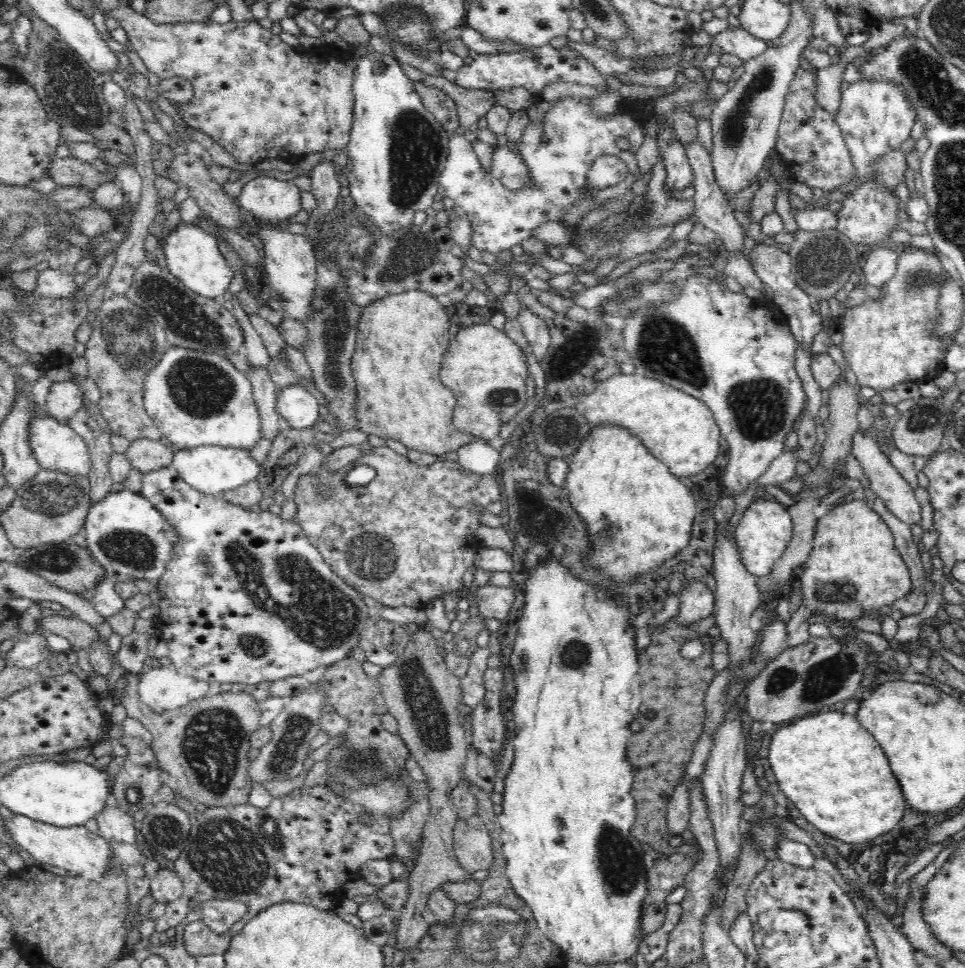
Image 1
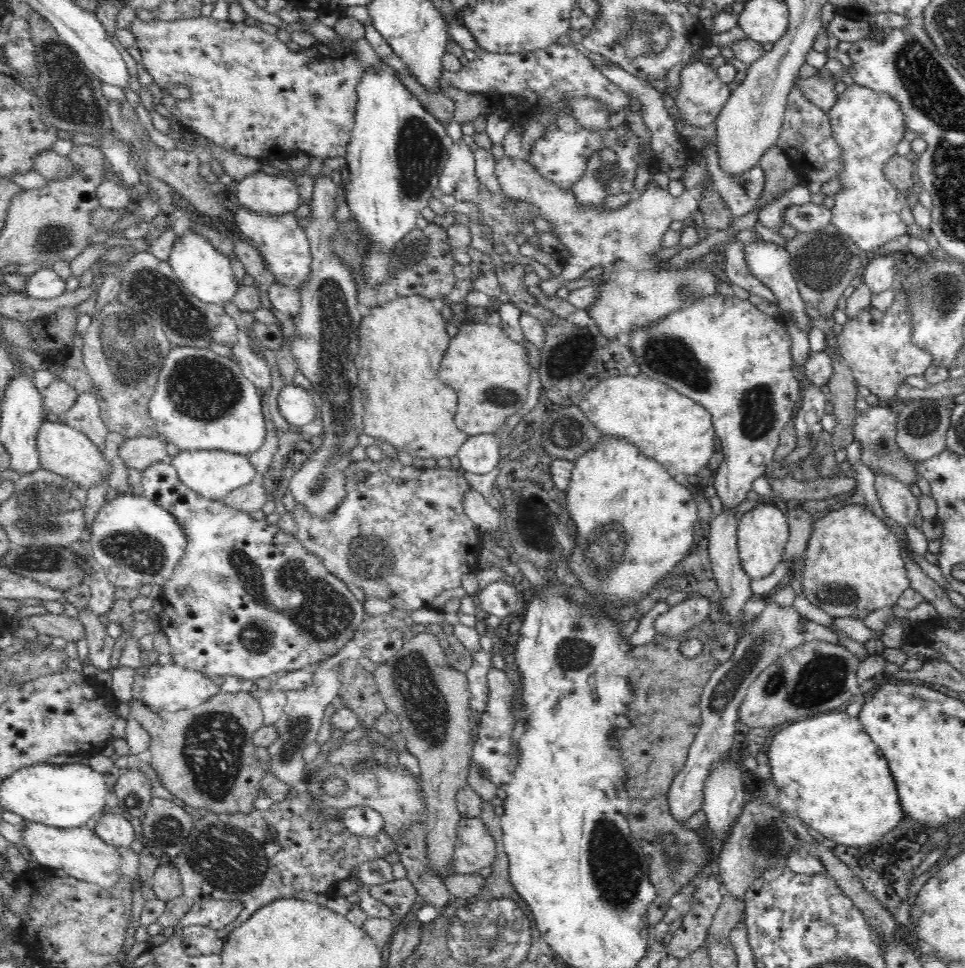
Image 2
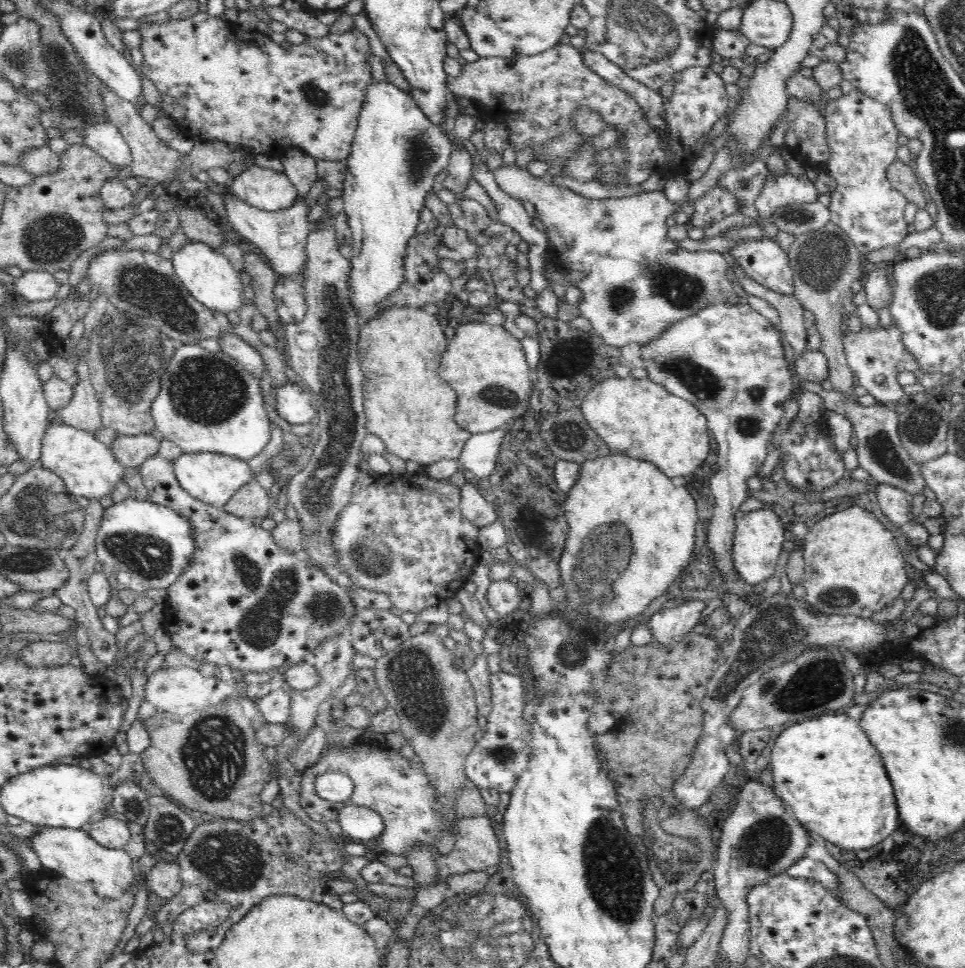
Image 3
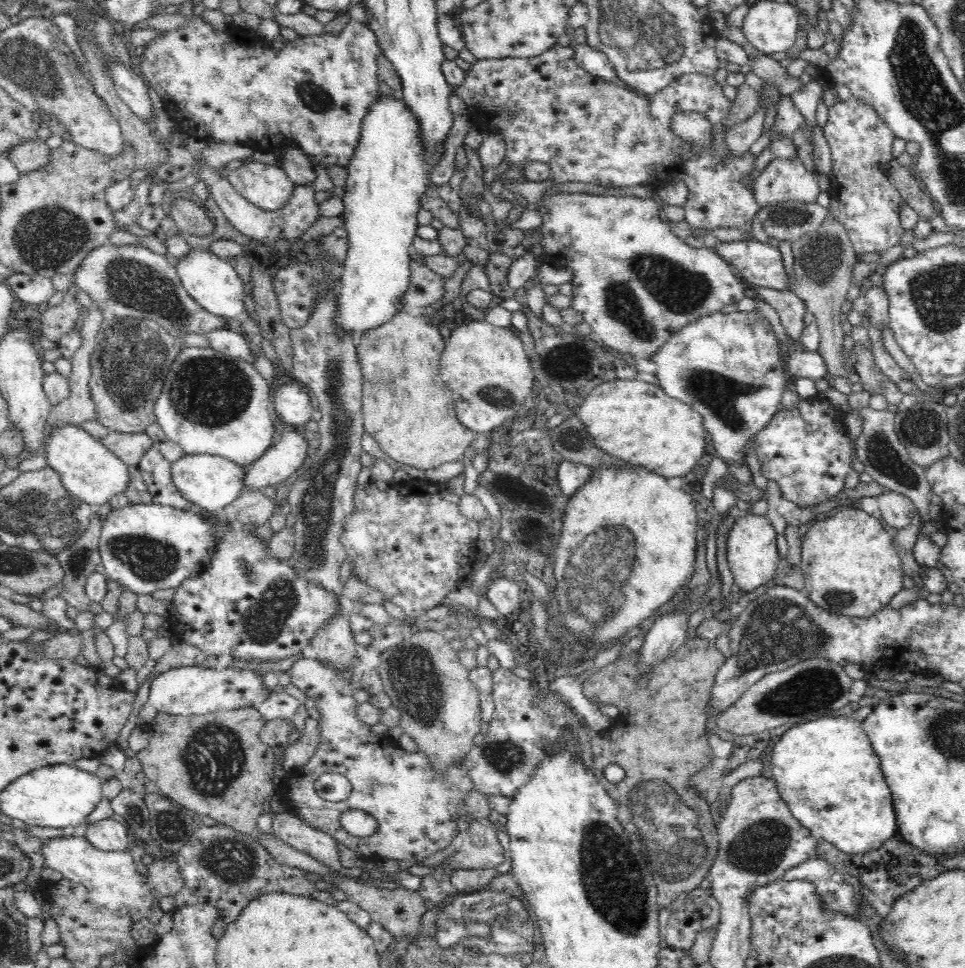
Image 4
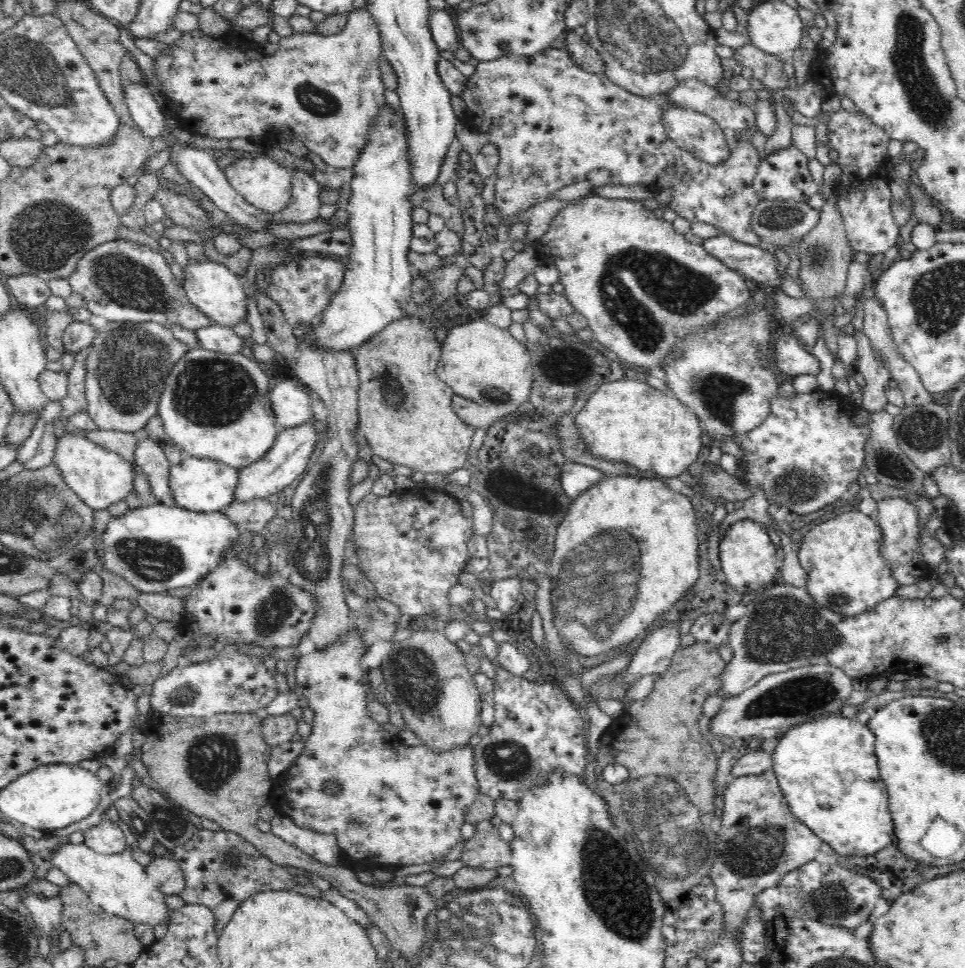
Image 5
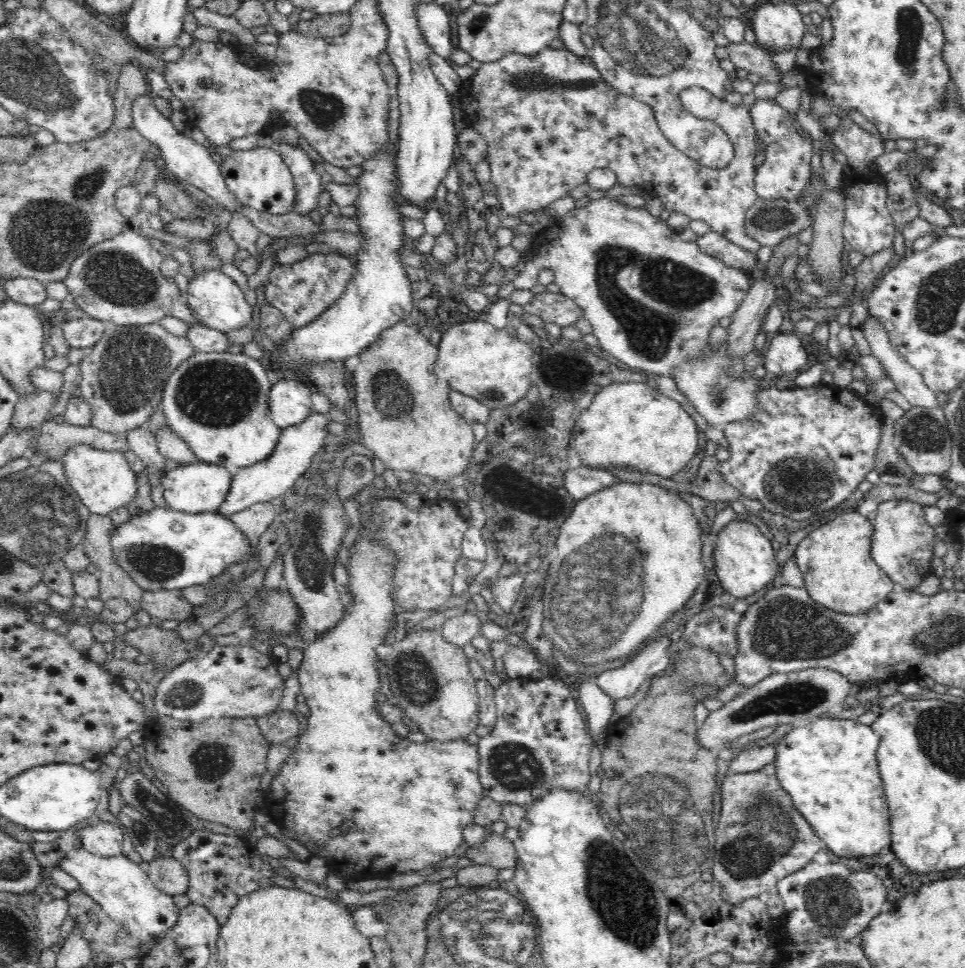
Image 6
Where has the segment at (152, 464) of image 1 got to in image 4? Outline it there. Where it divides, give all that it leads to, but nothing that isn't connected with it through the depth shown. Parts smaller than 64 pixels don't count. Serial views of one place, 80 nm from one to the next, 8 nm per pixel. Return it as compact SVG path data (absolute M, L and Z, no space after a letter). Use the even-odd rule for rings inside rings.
M118 431L108 432L100 441L128 466L137 465L142 454L156 445L146 433L132 434Z

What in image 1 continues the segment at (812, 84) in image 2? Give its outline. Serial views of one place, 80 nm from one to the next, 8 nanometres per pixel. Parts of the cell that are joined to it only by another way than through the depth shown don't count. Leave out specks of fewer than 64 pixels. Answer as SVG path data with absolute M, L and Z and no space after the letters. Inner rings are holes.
M840 63L816 70L813 95L824 110L834 115L840 108L841 94L843 93L840 84L842 84L844 70L846 70L846 66L842 66Z

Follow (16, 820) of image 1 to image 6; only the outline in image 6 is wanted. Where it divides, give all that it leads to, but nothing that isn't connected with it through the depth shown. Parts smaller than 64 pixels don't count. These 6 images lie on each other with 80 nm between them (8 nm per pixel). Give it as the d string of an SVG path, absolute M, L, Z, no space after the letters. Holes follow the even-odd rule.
M76 847L57 866L76 878L80 889L91 896L114 922L125 926L142 945L151 938L160 939L178 922L179 908L172 896L158 890L148 873L124 855L102 857Z

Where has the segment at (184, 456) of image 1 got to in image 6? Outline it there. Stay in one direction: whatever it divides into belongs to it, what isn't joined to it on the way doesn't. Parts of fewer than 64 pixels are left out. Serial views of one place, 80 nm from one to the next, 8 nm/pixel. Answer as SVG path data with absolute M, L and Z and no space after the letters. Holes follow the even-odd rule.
M199 460L194 464L179 465L164 474L161 486L167 507L174 511L190 514L216 513L224 504L232 479L233 475L226 467Z

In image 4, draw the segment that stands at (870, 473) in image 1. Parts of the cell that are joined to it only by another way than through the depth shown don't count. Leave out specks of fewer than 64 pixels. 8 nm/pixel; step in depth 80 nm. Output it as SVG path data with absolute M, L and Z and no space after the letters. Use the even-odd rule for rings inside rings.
M892 490L880 494L877 502L885 524L895 528L895 532L908 528L917 512L911 498Z

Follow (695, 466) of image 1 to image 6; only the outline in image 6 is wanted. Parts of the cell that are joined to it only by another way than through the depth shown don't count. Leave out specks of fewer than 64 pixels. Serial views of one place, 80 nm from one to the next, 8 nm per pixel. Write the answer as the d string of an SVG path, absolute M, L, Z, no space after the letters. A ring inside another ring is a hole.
M622 382L622 384L610 384L610 386L604 386L596 396L594 396L594 402L591 402L589 407L586 407L586 410L582 410L578 420L574 424L574 432L569 437L573 438L574 448L580 457L580 462L582 466L588 468L604 469L607 471L614 470L640 470L644 474L658 474L662 478L671 478L675 474L678 474L684 466L688 464L689 460L692 460L696 448L698 448L698 432L699 428L697 427L694 419L684 411L682 405L676 400L665 396L664 394L657 391L656 388L650 388L642 382Z

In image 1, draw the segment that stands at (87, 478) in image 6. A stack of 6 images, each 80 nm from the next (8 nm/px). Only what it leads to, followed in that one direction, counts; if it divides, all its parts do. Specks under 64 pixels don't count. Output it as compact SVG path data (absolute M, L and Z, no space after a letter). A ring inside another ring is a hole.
M37 413L30 422L30 449L34 457L45 471L54 470L74 476L88 476L92 468L92 457L86 441L76 433L67 423L58 422L57 419L46 413Z

